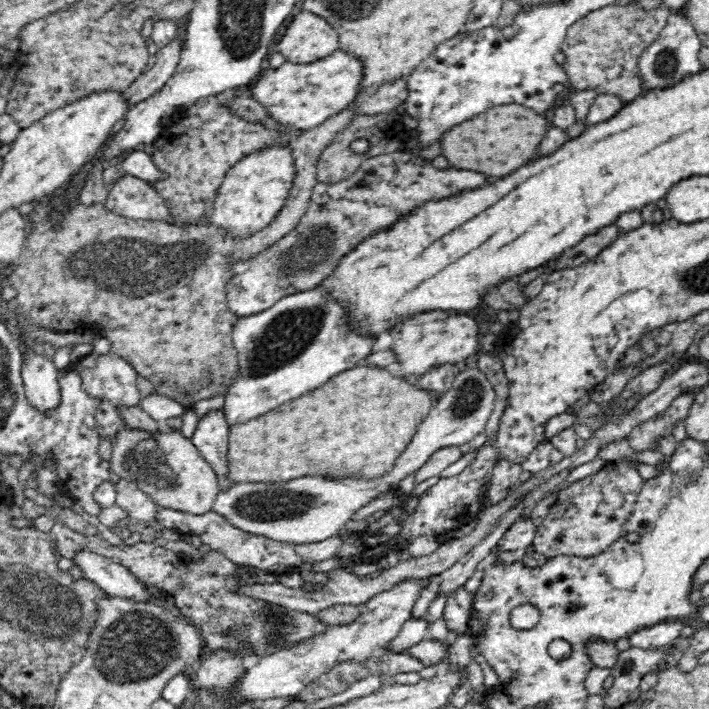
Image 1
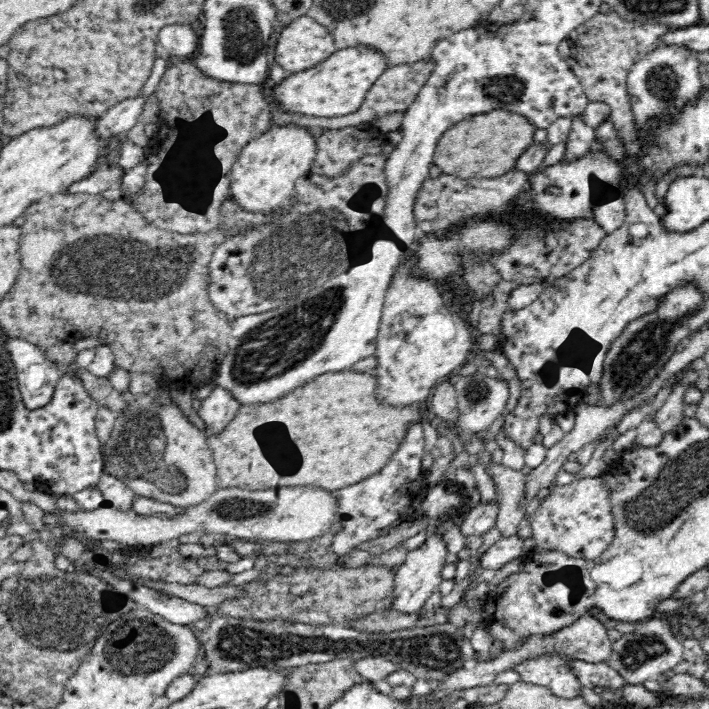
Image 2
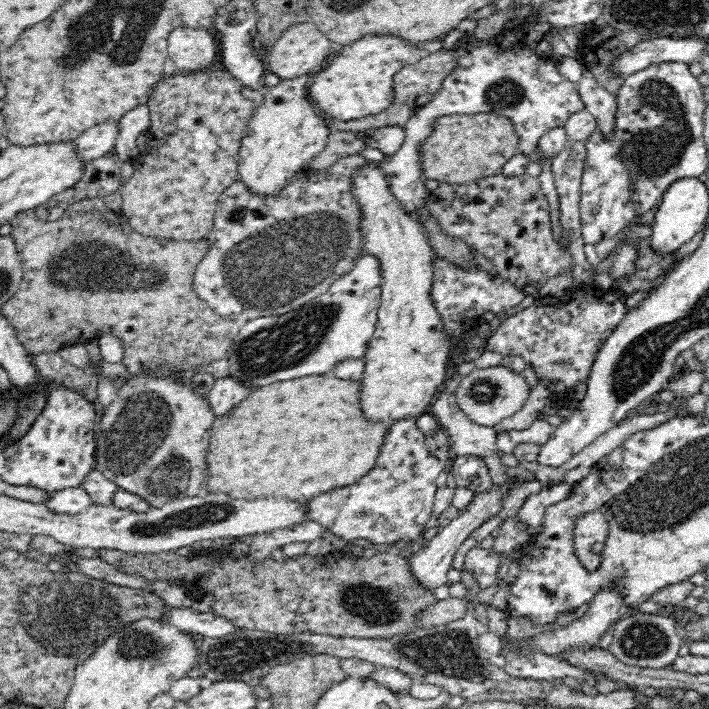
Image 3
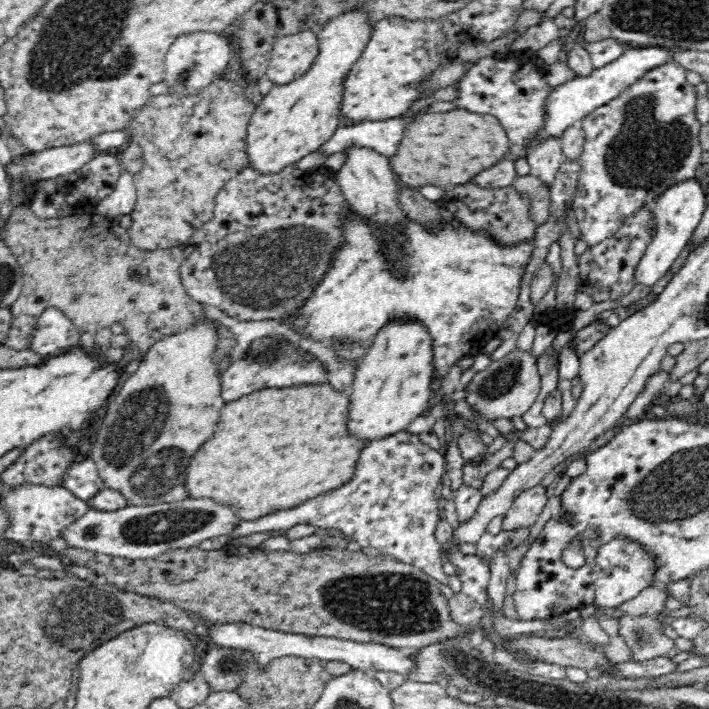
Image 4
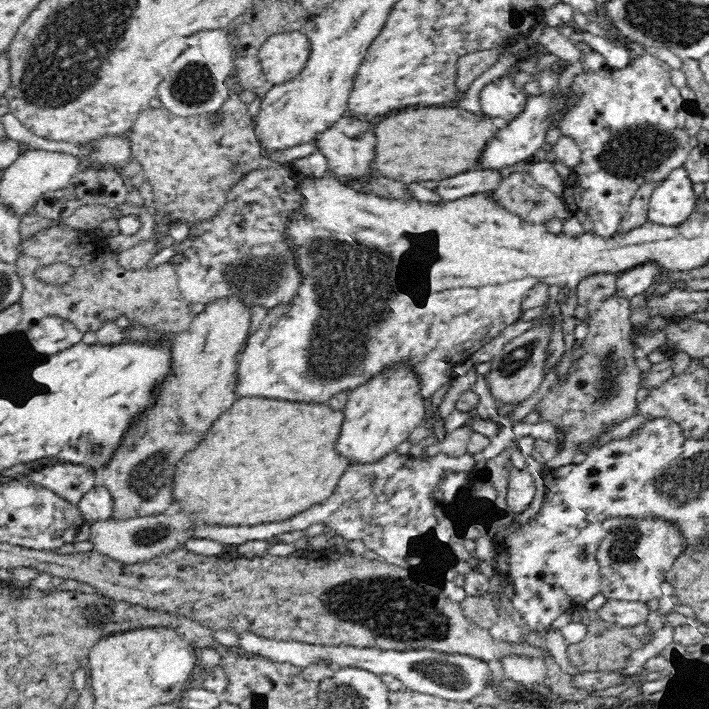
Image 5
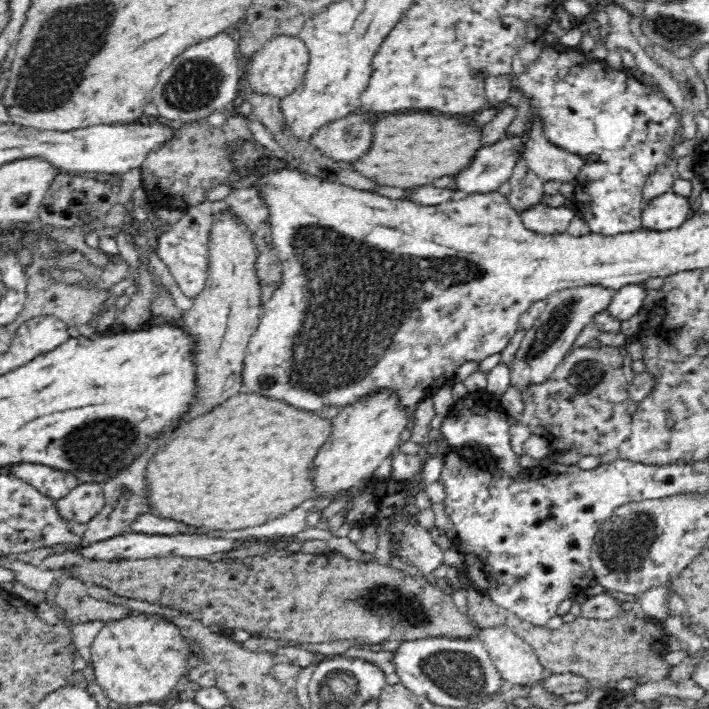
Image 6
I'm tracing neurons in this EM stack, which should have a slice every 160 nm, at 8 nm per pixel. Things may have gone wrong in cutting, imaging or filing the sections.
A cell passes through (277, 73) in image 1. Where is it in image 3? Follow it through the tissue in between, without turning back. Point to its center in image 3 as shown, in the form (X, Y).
(359, 83)

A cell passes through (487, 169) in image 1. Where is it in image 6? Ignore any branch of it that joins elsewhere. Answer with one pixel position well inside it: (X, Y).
(410, 150)

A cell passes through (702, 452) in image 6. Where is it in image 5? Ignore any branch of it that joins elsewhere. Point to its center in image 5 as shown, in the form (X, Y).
(684, 397)

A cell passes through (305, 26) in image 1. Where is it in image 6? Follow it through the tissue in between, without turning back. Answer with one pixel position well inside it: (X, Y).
(277, 70)

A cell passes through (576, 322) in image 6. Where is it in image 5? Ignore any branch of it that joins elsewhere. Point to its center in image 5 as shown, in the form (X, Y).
(517, 374)

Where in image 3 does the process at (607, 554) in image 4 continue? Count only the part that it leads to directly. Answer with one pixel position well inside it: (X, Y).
(608, 607)

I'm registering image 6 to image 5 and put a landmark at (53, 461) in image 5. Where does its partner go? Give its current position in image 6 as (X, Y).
(50, 457)

